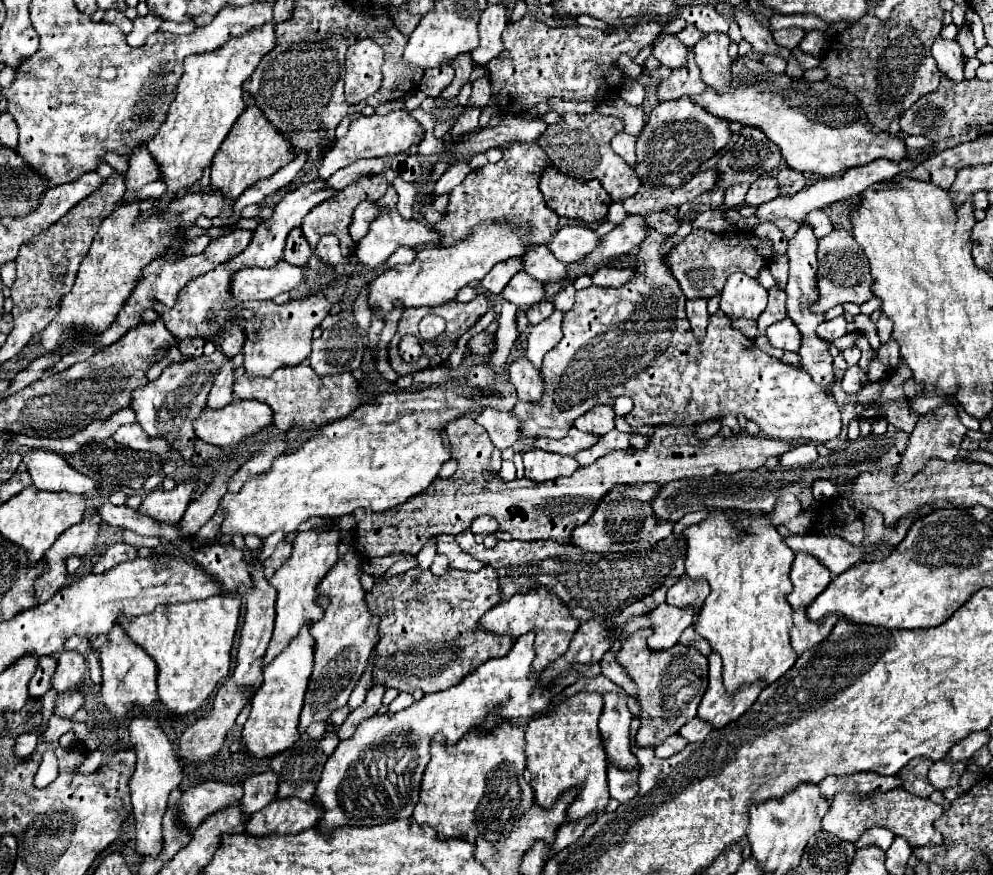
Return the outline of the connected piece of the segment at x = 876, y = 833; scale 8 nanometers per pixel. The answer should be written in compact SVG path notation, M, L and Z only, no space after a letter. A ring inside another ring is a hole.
M871 827L871 829L867 829L867 831L861 835L861 839L855 843L855 849L875 845L875 847L887 851L887 849L891 847L893 839L895 839L895 835L893 835L891 831L887 831L887 829L883 829L883 827Z

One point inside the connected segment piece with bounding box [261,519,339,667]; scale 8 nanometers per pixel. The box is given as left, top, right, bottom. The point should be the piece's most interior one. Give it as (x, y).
(315, 552)

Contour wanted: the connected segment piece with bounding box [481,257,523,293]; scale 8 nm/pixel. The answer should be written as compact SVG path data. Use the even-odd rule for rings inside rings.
M511 257L511 259L507 259L507 261L503 261L503 263L497 263L497 265L489 271L489 275L481 281L483 289L489 291L489 293L501 293L503 287L509 283L509 279L511 279L515 273L521 271L521 267L523 267L523 257Z

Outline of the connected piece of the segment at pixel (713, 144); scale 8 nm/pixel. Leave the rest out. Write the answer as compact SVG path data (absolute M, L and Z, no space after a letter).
M691 99L661 101L649 115L643 131L637 137L637 161L633 165L637 177L649 185L681 187L697 167L723 149L731 139L727 121L703 111Z

